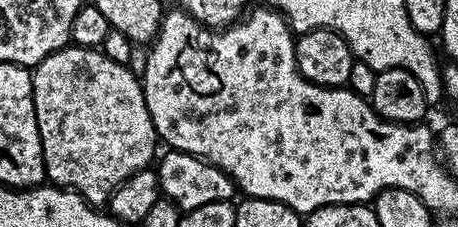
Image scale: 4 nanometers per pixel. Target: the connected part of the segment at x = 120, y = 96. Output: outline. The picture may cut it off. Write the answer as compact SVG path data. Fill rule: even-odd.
M70 44L61 50L56 50L51 56L47 56L38 66L32 67L33 75L33 103L35 104L35 120L39 124L39 140L43 144L43 160L45 161L46 179L54 186L60 186L63 190L74 190L78 196L84 198L90 206L101 208L108 203L109 197L123 184L132 174L146 169L154 161L158 153L159 139L157 129L147 112L147 100L145 99L145 88L140 77L132 74L132 69L123 64L115 64L115 60L108 58L100 49L88 46Z

